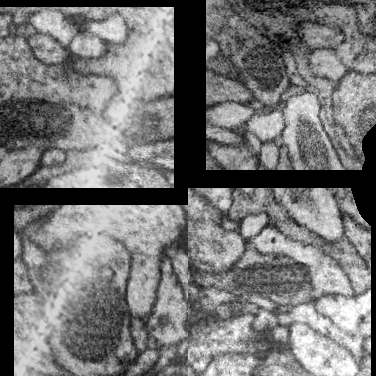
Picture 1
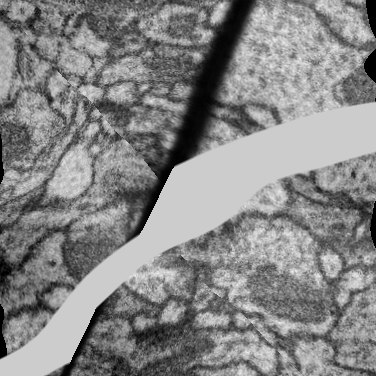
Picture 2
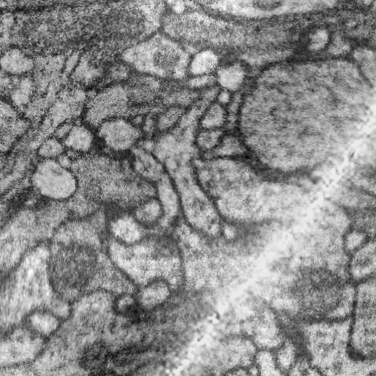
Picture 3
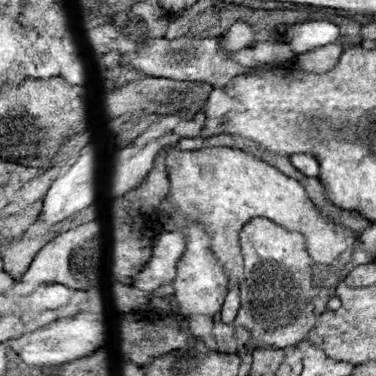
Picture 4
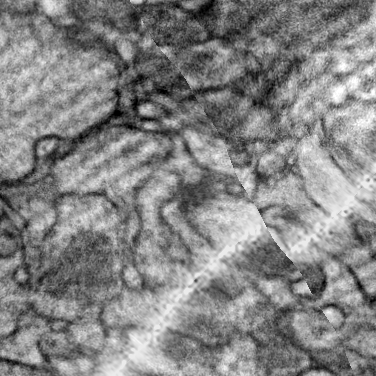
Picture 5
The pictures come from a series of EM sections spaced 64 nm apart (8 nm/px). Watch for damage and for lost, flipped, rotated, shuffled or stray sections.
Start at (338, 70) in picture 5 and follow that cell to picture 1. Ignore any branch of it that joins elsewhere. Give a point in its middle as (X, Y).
(321, 38)

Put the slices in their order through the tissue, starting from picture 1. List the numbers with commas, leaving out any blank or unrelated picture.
1, 4, 5, 2, 3

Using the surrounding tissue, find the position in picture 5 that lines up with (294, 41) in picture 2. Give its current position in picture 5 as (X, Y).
(29, 68)

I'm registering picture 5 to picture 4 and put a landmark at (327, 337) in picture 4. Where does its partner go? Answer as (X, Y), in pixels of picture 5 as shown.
(15, 315)

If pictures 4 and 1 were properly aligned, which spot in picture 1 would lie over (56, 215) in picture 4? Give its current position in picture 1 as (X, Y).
(325, 227)

